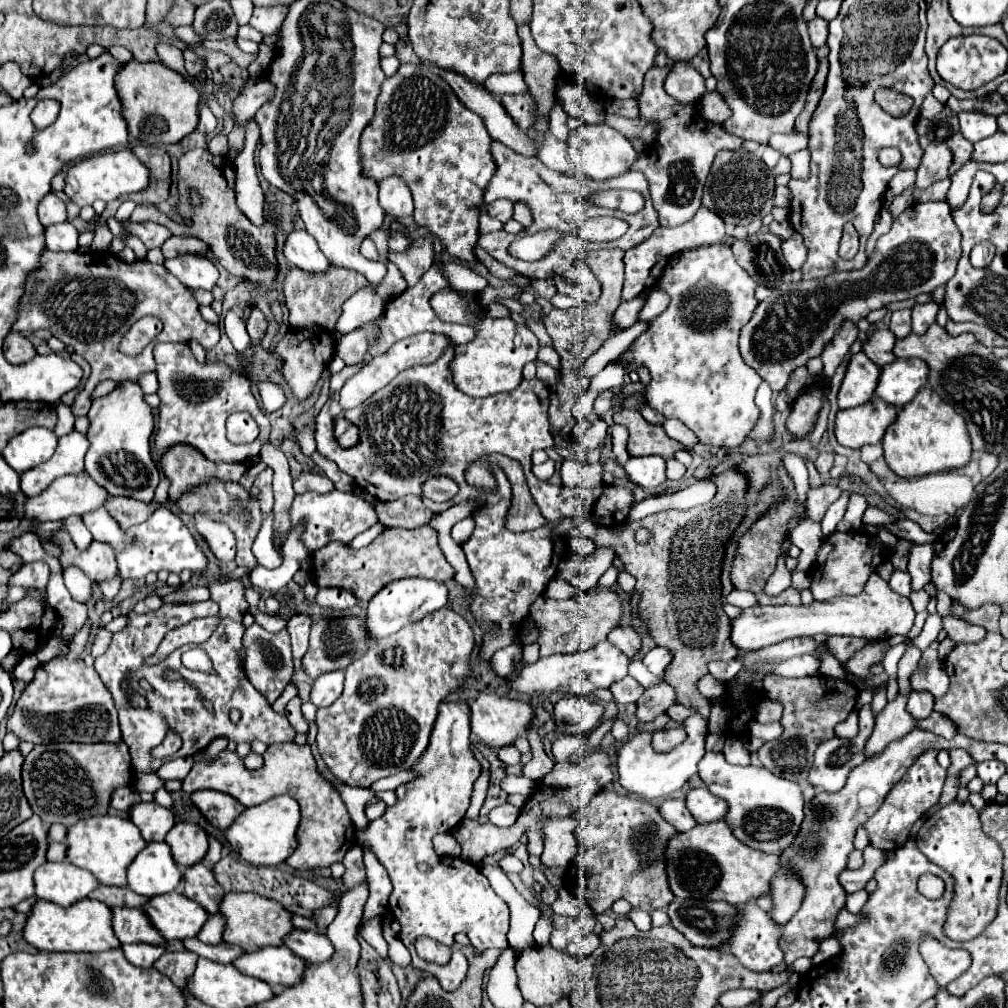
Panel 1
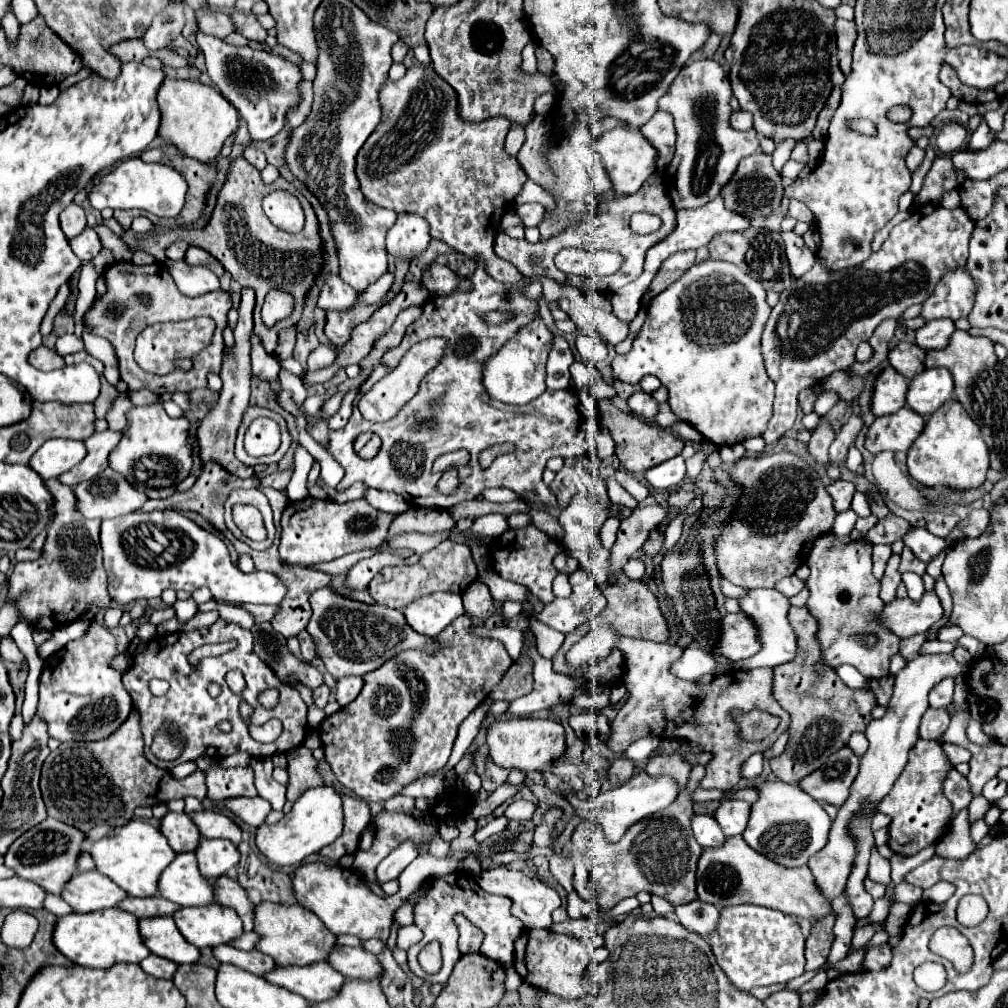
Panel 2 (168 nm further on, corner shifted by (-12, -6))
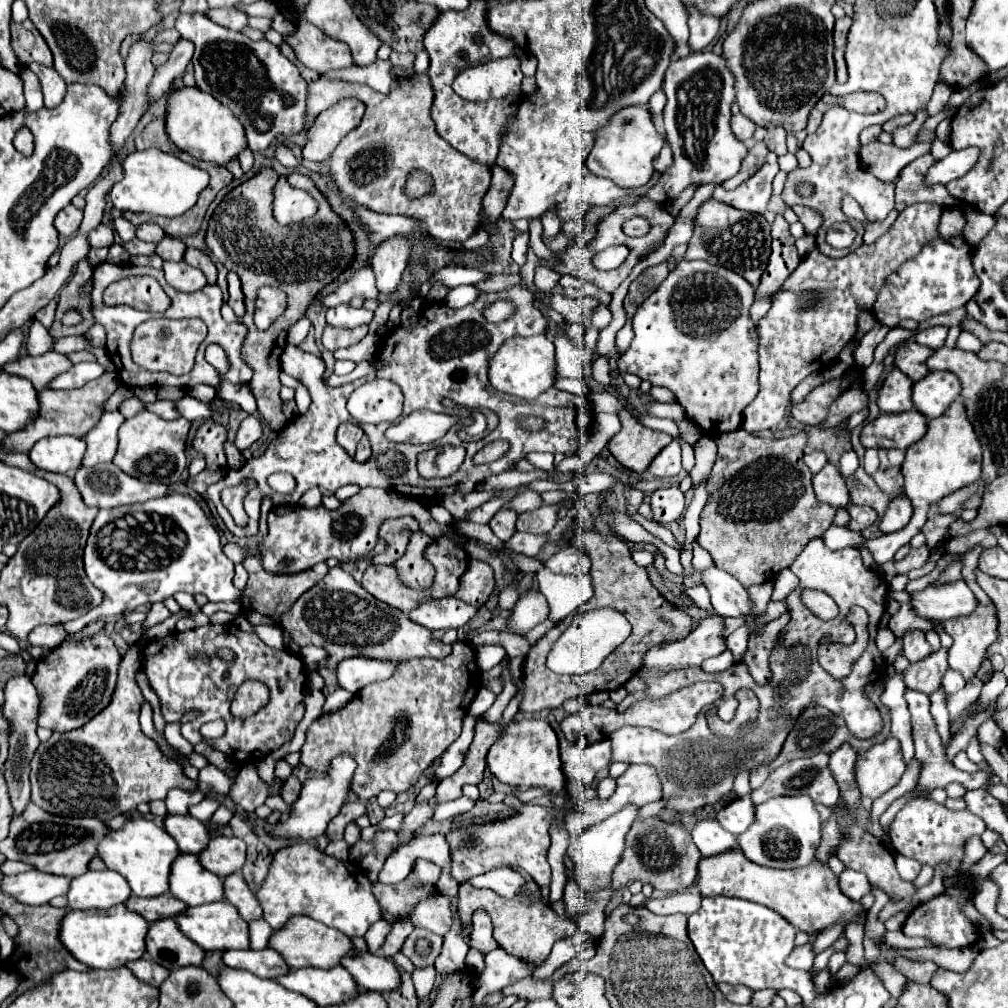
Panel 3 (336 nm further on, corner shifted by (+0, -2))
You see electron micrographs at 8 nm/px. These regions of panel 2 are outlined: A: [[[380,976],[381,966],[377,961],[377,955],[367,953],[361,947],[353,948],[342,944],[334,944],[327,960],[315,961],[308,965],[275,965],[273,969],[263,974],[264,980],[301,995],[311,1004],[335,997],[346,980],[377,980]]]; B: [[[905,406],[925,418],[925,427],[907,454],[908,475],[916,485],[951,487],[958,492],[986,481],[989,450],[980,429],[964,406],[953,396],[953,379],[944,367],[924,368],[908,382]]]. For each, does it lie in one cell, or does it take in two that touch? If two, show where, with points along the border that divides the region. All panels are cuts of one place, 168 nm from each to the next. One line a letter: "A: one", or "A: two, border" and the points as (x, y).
A: two, border (327, 960), (336, 971), (346, 979)
B: two, border (953, 397), (946, 400), (925, 418)

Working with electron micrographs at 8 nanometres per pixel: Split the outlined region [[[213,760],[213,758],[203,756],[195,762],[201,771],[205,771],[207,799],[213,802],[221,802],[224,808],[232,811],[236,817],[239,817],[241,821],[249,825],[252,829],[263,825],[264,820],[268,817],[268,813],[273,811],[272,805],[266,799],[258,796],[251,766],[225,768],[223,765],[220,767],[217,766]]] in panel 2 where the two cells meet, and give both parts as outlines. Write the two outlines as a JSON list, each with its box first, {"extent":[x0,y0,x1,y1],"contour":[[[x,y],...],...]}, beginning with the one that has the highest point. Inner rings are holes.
[{"extent":[196,756,258,802],"contour":[[[208,756],[196,760],[201,771],[205,771],[207,799],[213,802],[225,801],[233,797],[256,797],[258,790],[251,766],[225,768],[217,766]]]},{"extent":[223,797,272,829],"contour":[[[233,797],[223,801],[224,808],[232,811],[236,817],[249,825],[252,829],[260,827],[272,810],[270,802],[262,797]]]}]

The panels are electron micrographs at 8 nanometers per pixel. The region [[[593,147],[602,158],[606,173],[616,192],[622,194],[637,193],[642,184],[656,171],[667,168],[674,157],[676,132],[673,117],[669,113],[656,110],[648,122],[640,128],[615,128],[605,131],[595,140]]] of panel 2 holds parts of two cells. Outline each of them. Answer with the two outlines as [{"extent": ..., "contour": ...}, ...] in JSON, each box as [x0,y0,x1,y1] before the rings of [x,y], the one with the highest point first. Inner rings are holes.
[{"extent":[639,110,676,172],"contour":[[[656,110],[654,116],[639,130],[658,153],[656,171],[659,172],[667,168],[675,154],[676,132],[673,126],[673,117],[669,116],[669,113]]]},{"extent":[593,126,658,194],"contour":[[[629,126],[615,128],[605,131],[595,141],[593,147],[602,158],[611,185],[618,194],[637,193],[642,184],[657,170],[658,153],[641,135],[639,128],[629,128]]]}]

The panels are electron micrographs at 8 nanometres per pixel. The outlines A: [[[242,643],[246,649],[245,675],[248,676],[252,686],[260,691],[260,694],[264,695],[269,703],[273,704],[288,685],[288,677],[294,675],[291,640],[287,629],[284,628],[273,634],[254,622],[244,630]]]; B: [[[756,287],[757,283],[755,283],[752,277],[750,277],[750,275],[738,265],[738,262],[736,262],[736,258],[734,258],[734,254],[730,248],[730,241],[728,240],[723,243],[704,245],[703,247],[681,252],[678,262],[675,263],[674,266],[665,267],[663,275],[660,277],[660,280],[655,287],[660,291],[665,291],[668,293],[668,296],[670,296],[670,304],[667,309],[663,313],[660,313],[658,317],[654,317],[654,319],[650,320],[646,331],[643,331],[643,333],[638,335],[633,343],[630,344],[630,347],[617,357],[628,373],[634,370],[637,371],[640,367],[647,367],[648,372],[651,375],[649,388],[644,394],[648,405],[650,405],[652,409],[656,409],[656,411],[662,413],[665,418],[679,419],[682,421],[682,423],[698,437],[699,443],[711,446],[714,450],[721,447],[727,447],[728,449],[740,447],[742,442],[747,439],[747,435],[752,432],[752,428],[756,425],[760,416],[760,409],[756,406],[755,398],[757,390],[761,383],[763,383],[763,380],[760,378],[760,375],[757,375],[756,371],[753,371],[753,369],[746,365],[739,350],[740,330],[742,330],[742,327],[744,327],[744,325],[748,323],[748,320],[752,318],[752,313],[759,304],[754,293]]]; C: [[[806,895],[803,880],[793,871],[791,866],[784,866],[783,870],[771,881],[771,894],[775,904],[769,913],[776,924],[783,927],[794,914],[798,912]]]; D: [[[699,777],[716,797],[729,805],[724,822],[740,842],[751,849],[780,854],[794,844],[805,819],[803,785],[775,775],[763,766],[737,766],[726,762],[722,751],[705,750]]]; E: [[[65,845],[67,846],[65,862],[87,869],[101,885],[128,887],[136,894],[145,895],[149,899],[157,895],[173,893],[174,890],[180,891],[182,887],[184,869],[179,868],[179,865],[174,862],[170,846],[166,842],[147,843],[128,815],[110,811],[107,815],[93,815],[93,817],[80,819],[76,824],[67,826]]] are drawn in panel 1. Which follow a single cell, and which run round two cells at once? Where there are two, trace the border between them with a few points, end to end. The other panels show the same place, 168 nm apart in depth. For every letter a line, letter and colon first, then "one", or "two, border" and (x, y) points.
A: one
B: one
C: one
D: one
E: two, border (147, 843), (127, 866), (127, 886)

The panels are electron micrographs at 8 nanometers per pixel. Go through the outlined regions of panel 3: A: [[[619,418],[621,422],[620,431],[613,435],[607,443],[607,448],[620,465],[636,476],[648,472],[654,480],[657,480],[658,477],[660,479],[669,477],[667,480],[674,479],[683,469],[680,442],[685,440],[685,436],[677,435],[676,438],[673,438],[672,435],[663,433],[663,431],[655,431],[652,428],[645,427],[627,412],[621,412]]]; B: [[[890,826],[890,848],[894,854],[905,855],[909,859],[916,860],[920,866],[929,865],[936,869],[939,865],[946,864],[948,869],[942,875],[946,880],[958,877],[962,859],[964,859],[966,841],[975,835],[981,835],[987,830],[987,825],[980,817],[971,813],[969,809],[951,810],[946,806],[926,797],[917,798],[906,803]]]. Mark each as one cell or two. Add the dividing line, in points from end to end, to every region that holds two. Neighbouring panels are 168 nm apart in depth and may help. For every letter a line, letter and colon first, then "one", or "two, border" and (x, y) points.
A: two, border (673, 438), (655, 455), (648, 464), (647, 471)
B: one

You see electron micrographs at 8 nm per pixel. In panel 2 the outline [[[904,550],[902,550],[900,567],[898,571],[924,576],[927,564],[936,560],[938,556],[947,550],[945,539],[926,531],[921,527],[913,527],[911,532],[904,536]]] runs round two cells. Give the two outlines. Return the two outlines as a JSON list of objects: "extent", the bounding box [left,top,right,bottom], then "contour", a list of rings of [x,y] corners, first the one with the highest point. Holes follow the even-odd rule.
[{"extent":[904,527,947,564],"contour":[[[913,527],[911,532],[904,536],[904,546],[910,548],[917,560],[931,564],[938,556],[947,550],[945,539],[926,531],[921,527]]]},{"extent":[898,546,927,576],"contour":[[[905,546],[904,550],[902,550],[901,557],[900,567],[898,567],[898,571],[901,574],[907,572],[913,572],[920,576],[926,574],[927,564],[923,563],[923,561],[917,560],[917,557],[914,556],[910,548]]]}]

